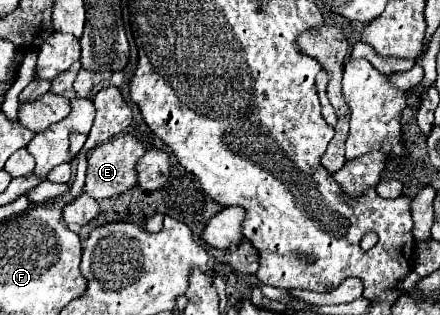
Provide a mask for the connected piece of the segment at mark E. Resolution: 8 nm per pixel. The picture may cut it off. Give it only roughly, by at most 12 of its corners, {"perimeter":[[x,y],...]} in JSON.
{"perimeter":[[121,133],[87,157],[85,193],[95,201],[137,183],[147,145]]}

